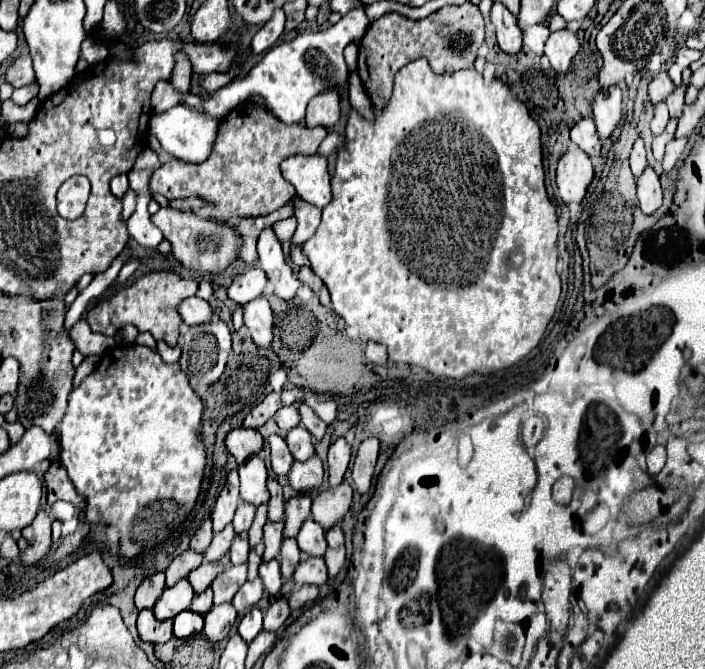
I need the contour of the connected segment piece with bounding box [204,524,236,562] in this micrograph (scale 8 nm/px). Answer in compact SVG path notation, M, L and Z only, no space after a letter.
M228 524L220 534L216 534L216 536L214 536L214 540L212 540L210 548L206 550L204 558L206 558L206 560L210 560L210 562L216 562L216 560L220 560L222 556L226 556L226 554L228 554L228 550L230 550L230 546L232 546L232 538L234 538L234 536L236 536L234 526L232 526L232 524Z

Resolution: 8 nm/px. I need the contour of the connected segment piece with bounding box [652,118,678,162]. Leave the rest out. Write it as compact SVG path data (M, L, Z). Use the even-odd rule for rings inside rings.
M670 118L670 122L668 122L666 130L664 130L660 136L656 136L656 138L654 138L654 142L652 142L652 152L654 152L654 158L656 158L658 162L662 162L662 160L664 160L664 154L666 154L666 144L674 138L676 124L678 124L678 120L676 120L676 118Z

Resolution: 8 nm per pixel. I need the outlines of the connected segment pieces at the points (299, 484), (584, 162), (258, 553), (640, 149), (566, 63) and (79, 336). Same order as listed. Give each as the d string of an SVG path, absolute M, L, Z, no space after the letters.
M318 456L306 462L294 462L288 474L288 482L298 494L306 494L310 490L320 488L322 478L324 478L324 470L322 470L322 462Z
M570 144L568 152L558 162L558 192L566 204L576 202L580 204L586 196L588 186L594 180L594 166L590 158L574 144Z
M258 544L256 548L250 550L250 558L248 558L248 580L258 578L258 566L262 562L262 554L264 554L264 544Z
M638 138L634 142L634 150L630 154L630 168L632 168L632 174L634 176L640 176L642 170L646 170L648 162L646 162L646 148L644 148L644 142Z
M560 30L560 32L552 32L550 38L546 40L544 54L558 74L566 74L578 50L580 50L580 42L576 34L570 30Z
M86 320L76 322L76 326L70 330L70 340L74 342L76 350L86 354L104 354L108 348L112 348L116 342L114 338L104 338L100 334L92 334Z

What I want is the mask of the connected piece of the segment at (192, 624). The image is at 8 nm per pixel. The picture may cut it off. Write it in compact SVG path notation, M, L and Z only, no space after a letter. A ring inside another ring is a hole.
M184 610L182 614L174 618L174 636L176 638L188 638L188 636L200 634L202 628L204 628L204 616L192 610Z

